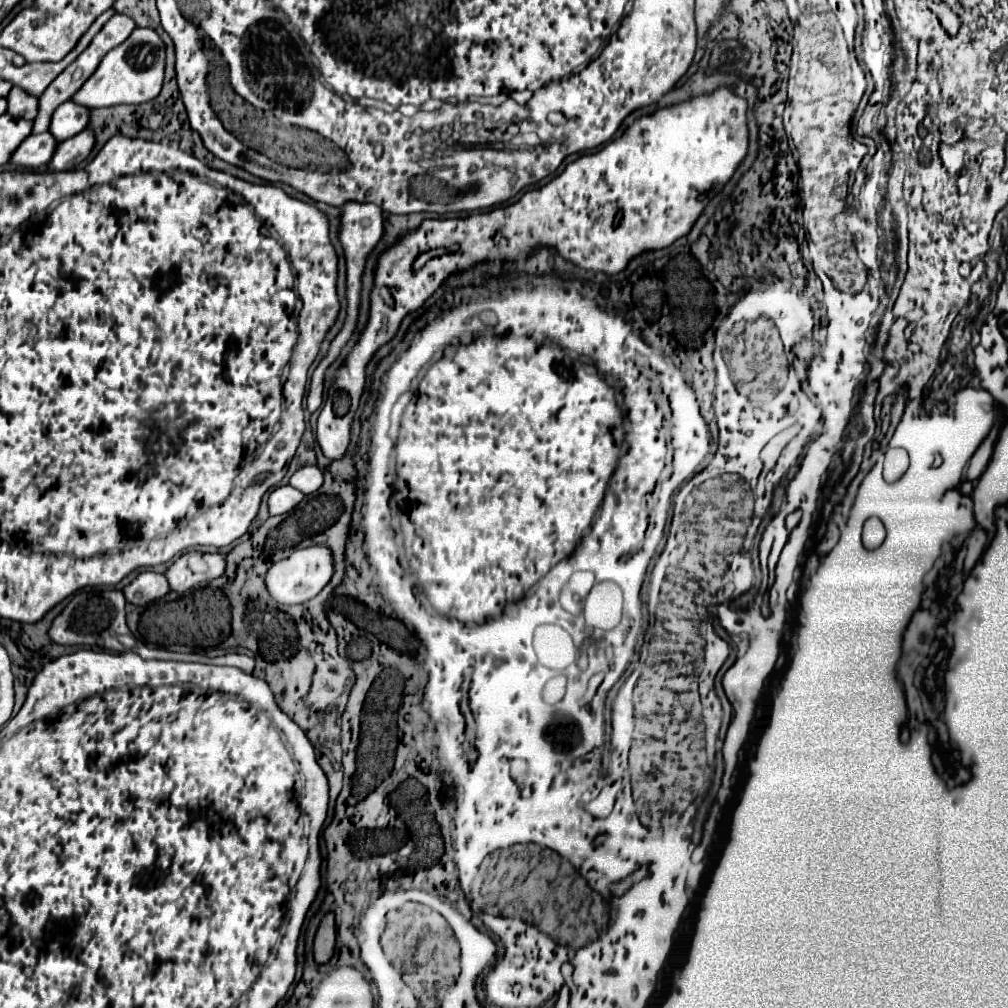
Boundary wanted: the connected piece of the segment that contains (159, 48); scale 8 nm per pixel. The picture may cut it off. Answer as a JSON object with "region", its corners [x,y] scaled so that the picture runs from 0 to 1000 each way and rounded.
{"region":[[[134,29],[130,37],[118,45],[118,49],[110,49],[106,57],[102,57],[98,68],[90,74],[86,84],[78,88],[78,92],[72,96],[78,100],[78,104],[86,104],[90,108],[94,106],[110,106],[120,102],[144,102],[158,94],[162,86],[162,74],[164,74],[164,43],[152,29]]]}

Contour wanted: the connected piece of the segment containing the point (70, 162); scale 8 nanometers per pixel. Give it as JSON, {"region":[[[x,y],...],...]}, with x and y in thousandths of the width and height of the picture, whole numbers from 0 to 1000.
{"region":[[[84,128],[82,132],[76,132],[74,136],[59,142],[59,148],[55,150],[49,168],[53,170],[61,170],[61,168],[72,168],[74,164],[82,162],[90,148],[94,144],[94,132],[92,128]]]}

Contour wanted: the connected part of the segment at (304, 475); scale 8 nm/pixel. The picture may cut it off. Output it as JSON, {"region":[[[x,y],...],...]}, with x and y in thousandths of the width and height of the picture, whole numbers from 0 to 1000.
{"region":[[[299,463],[297,467],[291,469],[291,473],[287,475],[287,481],[291,481],[303,491],[313,489],[320,481],[320,469],[316,463]]]}

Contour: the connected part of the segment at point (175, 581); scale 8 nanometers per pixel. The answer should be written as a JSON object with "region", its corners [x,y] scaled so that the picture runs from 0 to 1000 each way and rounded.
{"region":[[[188,547],[182,549],[164,568],[168,580],[176,588],[184,588],[197,578],[215,574],[223,568],[223,551]]]}

